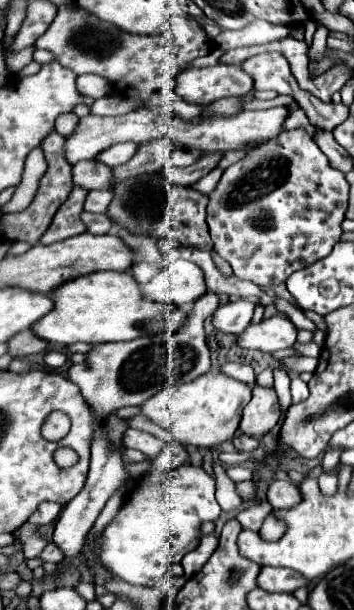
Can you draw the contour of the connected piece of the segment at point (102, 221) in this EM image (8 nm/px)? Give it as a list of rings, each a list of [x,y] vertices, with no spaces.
[[[83,213],[81,215],[81,221],[87,225],[87,231],[91,233],[91,235],[105,235],[105,233],[109,233],[111,231],[111,219],[107,217],[107,215],[103,215],[103,213]]]

